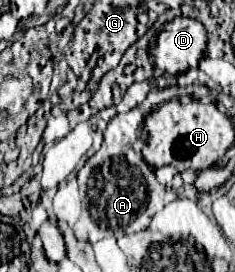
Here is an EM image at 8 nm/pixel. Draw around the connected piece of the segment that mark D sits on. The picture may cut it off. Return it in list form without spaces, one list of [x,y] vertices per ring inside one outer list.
[[[174,17],[164,23],[162,31],[156,37],[152,49],[154,65],[164,73],[178,75],[192,67],[198,67],[198,61],[206,51],[206,29],[196,19]]]

